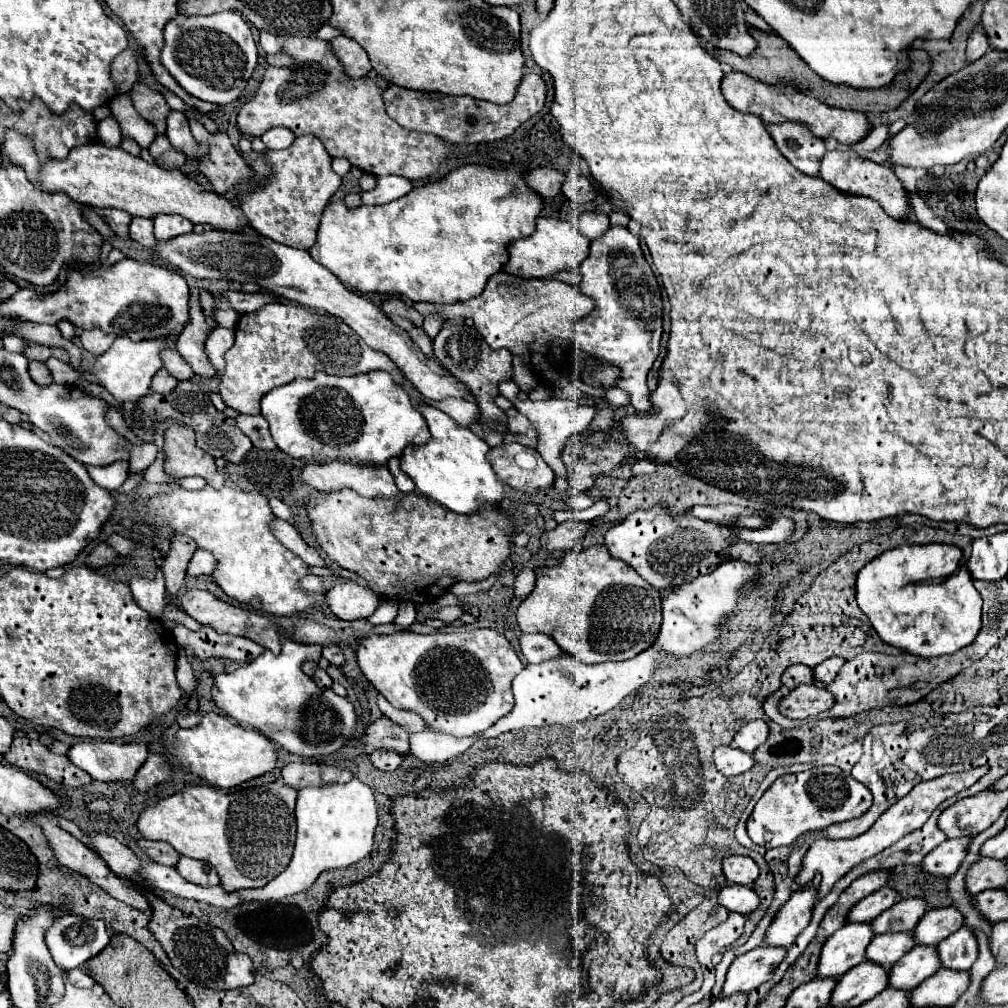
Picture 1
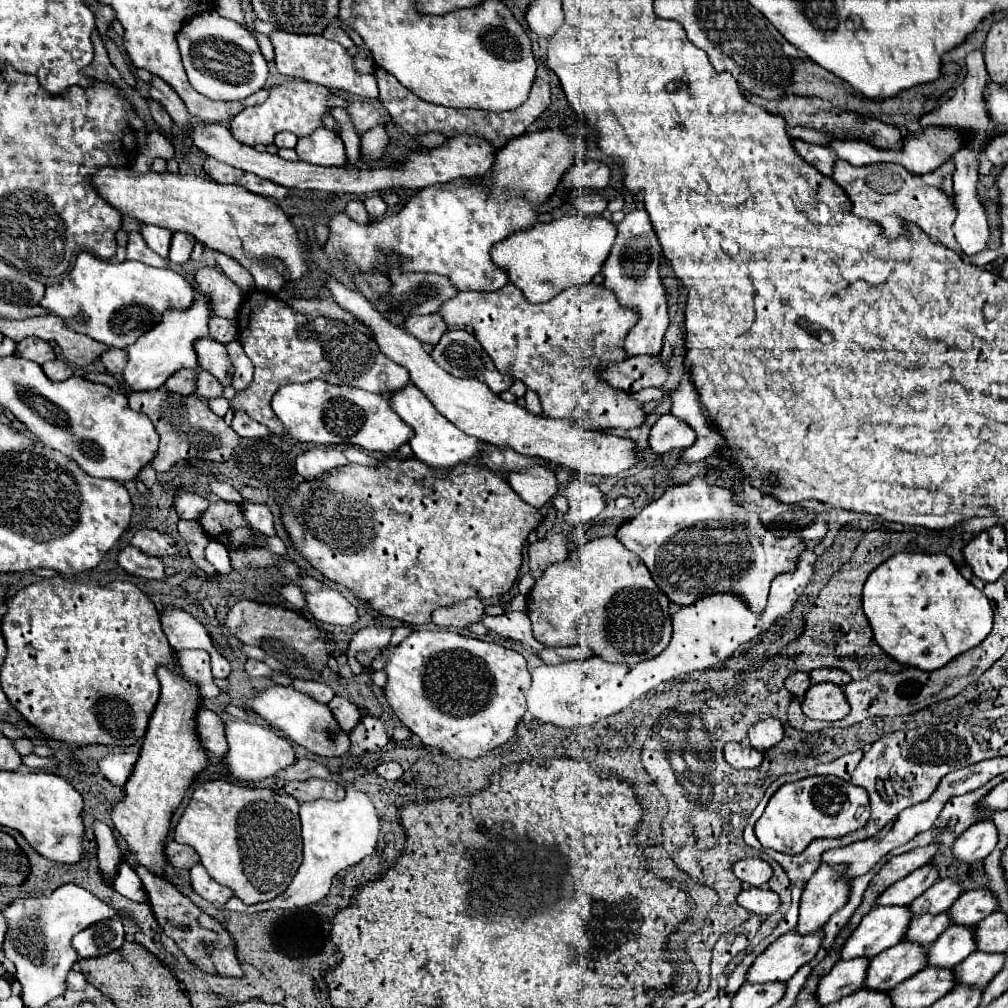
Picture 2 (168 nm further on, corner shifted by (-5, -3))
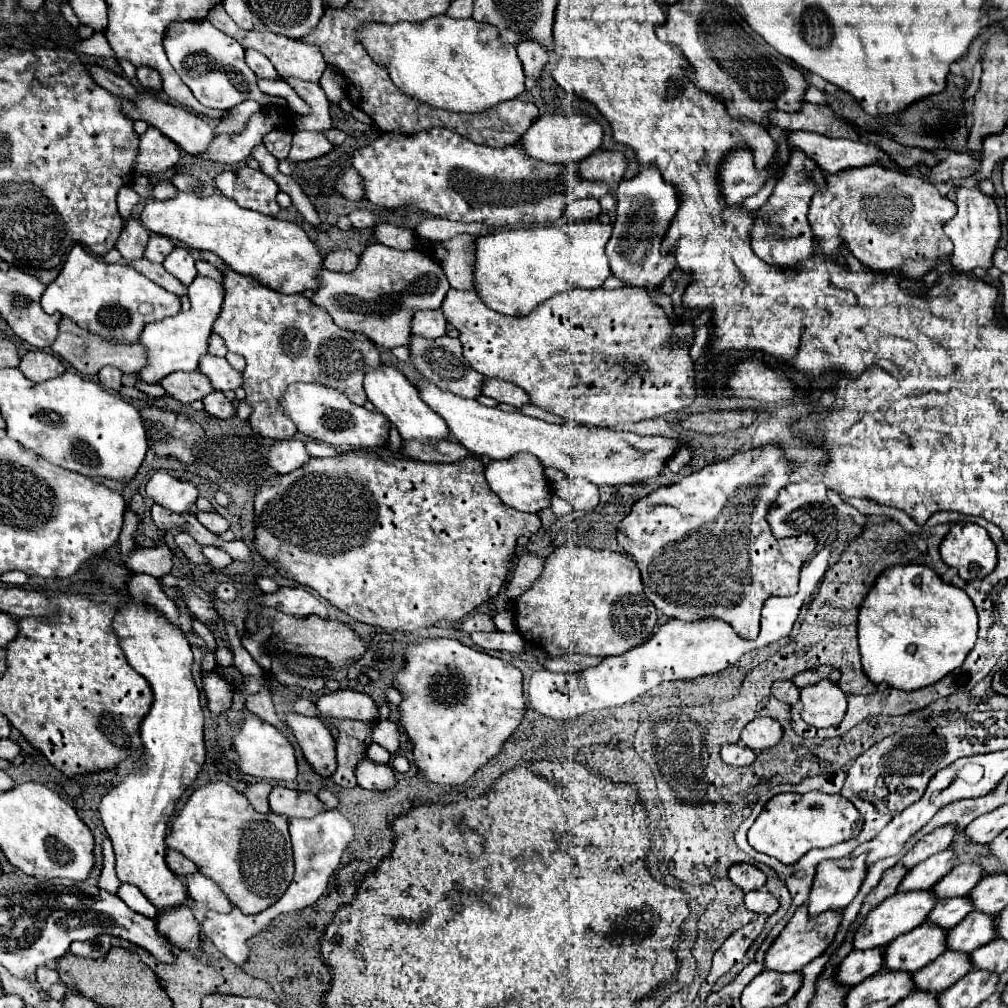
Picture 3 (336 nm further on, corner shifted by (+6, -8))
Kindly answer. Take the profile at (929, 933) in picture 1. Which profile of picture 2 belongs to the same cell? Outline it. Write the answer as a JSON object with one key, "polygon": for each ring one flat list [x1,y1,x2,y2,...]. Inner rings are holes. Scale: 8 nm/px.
{"polygon":[[970,890,964,892,948,910,952,924,956,926,974,926,978,920,984,920,990,916,990,912,996,910,996,898,986,890]]}

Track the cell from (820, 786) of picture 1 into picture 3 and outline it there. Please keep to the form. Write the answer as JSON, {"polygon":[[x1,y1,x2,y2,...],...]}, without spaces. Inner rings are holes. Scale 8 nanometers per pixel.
{"polygon":[[779,793,761,811,753,827,749,829,749,843,759,853,779,859,785,865,797,863,809,849,823,849,857,837,863,829,863,815,857,807,841,795,823,793]]}

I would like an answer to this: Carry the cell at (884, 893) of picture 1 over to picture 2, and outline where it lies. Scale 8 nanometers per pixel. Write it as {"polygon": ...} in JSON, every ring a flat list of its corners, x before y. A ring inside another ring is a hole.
{"polygon":[[924,866,914,870,904,880,898,880,876,900,876,906,908,906,914,898,926,892,938,880,938,870,934,866]]}

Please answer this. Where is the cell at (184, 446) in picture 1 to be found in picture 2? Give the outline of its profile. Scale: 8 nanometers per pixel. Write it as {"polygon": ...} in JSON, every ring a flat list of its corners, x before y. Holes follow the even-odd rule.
{"polygon":[[212,480,210,482,210,490,214,494,218,494,222,500,230,500,230,502,236,502,236,504,242,504,242,496,238,494,236,488,232,488,228,482,220,482,220,480]]}

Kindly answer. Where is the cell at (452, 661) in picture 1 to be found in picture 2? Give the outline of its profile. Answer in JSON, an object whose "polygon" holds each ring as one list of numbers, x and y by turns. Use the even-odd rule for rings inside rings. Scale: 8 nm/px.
{"polygon":[[416,630,398,646,380,650,376,658,384,660,384,696,394,714,424,744,440,748,450,758,478,758,508,742,526,712,524,690,530,684,526,660,522,654,508,650,502,644,444,630]]}

